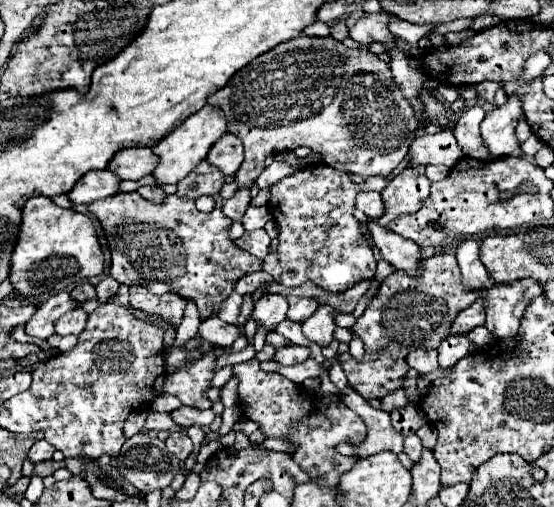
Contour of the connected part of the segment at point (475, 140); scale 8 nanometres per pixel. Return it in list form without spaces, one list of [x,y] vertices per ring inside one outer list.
[[[471,106],[457,114],[457,126],[453,134],[465,156],[489,158],[489,152],[485,150],[485,146],[481,146],[481,134],[479,134],[479,124],[483,118],[485,110],[481,106]]]

